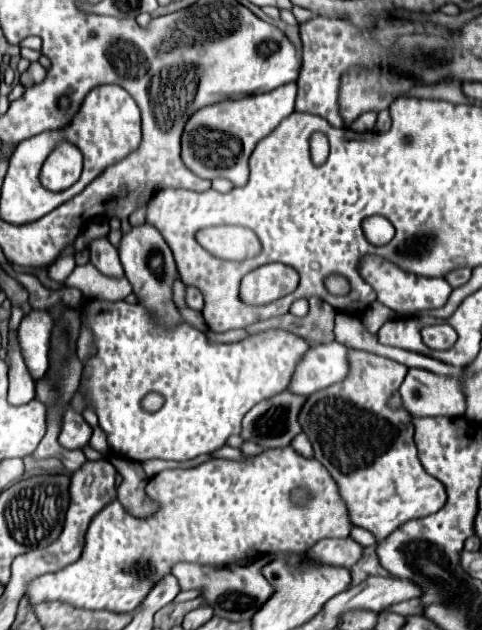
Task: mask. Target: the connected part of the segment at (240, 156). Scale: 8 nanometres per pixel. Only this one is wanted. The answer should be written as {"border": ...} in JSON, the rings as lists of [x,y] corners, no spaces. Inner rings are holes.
{"border":[[[291,82],[267,94],[255,94],[255,96],[247,96],[241,100],[225,100],[225,102],[219,102],[219,104],[213,104],[213,106],[207,106],[195,112],[189,118],[185,132],[183,132],[183,142],[181,142],[183,162],[191,168],[191,172],[195,172],[201,178],[207,178],[207,180],[227,178],[235,186],[243,186],[249,178],[247,160],[253,148],[257,146],[259,140],[269,136],[283,118],[287,118],[293,112],[295,94],[297,94],[297,86]],[[199,128],[223,132],[235,138],[199,138]]]}

